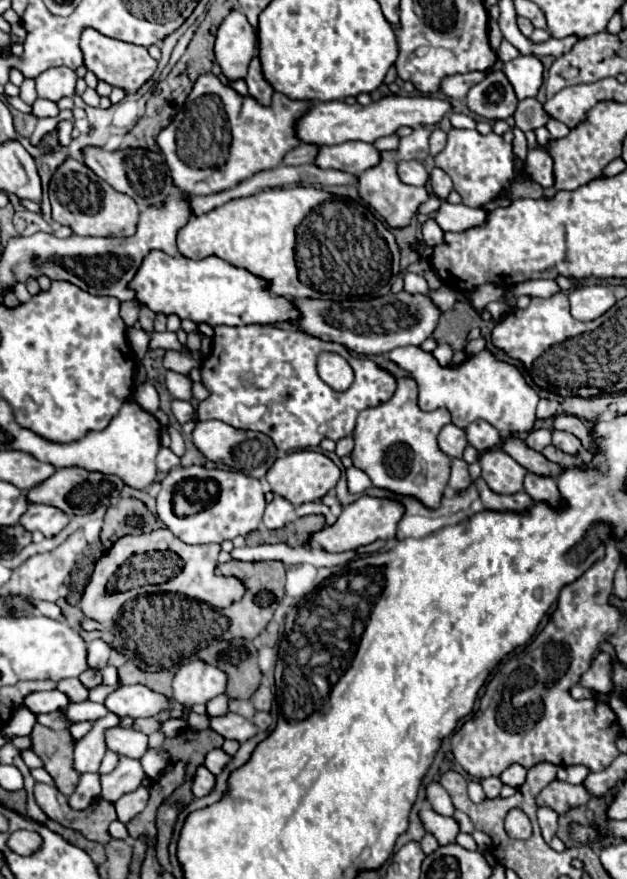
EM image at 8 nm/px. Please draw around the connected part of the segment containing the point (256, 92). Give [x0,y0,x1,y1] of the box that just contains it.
[245,57,273,105]

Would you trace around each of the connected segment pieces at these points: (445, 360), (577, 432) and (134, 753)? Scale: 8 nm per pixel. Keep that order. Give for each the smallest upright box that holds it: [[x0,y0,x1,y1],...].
[[433,343,455,365],[553,411,591,449],[105,727,149,759]]

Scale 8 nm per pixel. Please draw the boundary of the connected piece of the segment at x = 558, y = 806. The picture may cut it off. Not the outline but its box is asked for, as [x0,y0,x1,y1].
[537,781,589,813]

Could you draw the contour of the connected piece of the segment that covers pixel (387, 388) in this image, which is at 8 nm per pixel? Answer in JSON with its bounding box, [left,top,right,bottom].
[197,325,397,451]

